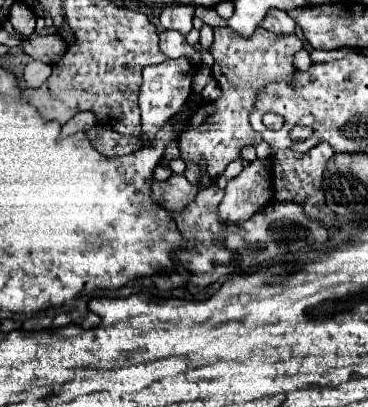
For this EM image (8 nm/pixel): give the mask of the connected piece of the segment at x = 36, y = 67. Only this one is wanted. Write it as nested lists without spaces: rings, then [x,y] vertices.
[[[32,61],[24,69],[24,81],[28,87],[40,87],[52,73],[52,65],[42,61]]]

